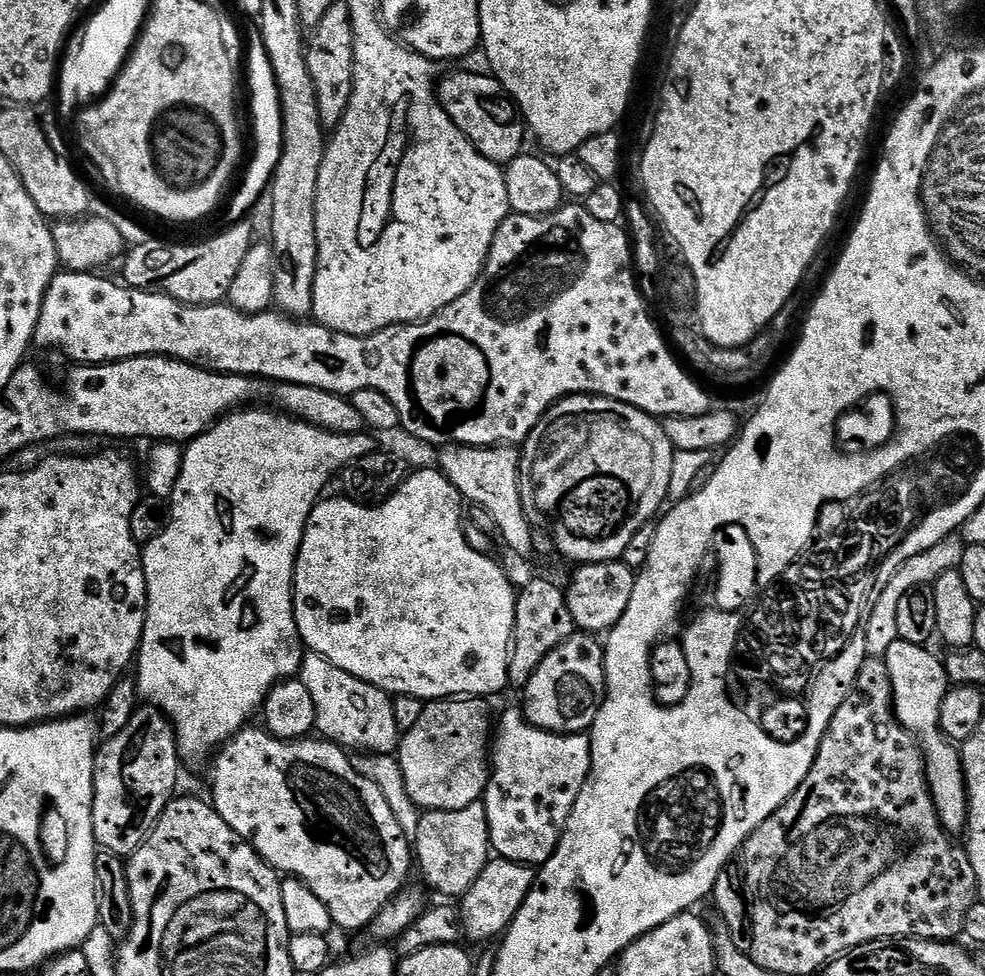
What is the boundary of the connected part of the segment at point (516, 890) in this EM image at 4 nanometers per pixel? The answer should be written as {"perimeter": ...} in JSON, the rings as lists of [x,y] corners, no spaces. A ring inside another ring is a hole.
{"perimeter":[[[503,858],[489,859],[488,865],[478,874],[474,886],[464,893],[459,905],[460,923],[465,937],[472,940],[492,940],[503,937],[518,914],[522,902],[532,892],[532,883],[536,881],[536,872],[529,865],[515,864]]]}

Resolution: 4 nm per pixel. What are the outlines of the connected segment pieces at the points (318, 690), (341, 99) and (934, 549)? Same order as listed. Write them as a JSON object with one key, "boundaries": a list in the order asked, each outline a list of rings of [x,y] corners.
{"boundaries":[[[[316,652],[305,655],[298,679],[306,690],[310,690],[310,698],[314,698],[315,731],[323,739],[331,740],[333,744],[356,754],[390,756],[399,749],[402,733],[398,722],[394,722],[389,693],[354,678],[354,674],[346,674],[346,670],[338,670],[338,666]]],[[[337,2],[326,10],[322,20],[316,28],[311,29],[307,37],[304,57],[310,70],[310,78],[314,82],[320,120],[325,129],[335,130],[350,106],[354,90],[354,34],[347,3]]],[[[953,534],[942,538],[942,542],[937,542],[935,546],[930,546],[930,550],[922,550],[914,554],[894,574],[886,588],[879,595],[878,602],[875,603],[874,610],[871,611],[870,622],[866,625],[866,650],[869,657],[882,658],[894,646],[894,642],[900,639],[898,632],[898,606],[901,605],[902,598],[908,590],[914,587],[932,585],[938,577],[946,570],[957,570],[962,562],[962,554],[966,547],[963,535]]]]}

